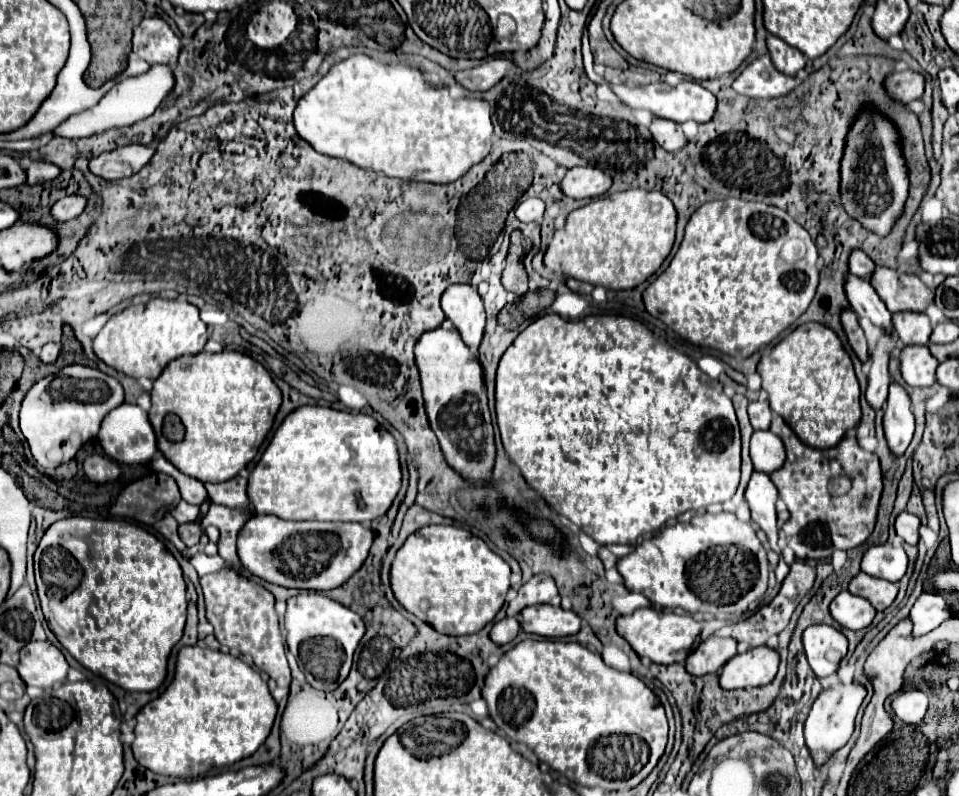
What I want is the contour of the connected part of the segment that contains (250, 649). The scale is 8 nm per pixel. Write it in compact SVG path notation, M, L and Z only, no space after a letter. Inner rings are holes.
M225 566L213 574L201 578L205 596L207 620L215 628L215 638L227 648L239 648L241 654L253 656L255 666L269 672L277 686L289 686L291 674L285 658L285 648L279 632L279 618L275 612L275 596L261 584L241 576L231 566Z

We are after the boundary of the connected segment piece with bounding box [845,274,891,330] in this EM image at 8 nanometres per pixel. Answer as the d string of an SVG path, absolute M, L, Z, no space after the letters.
M855 274L845 276L845 294L851 308L859 314L869 318L877 328L891 330L891 312L879 300L877 292L871 288L869 280L859 278Z

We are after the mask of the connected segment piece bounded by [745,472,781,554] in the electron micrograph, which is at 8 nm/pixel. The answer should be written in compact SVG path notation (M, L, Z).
M753 472L749 486L745 490L745 500L751 508L753 522L767 534L771 548L779 554L777 548L777 518L775 518L775 502L777 502L777 488L773 486L771 478L763 472Z

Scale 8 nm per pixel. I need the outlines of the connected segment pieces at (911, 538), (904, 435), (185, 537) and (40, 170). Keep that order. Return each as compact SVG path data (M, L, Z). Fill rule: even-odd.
M901 512L897 516L897 522L895 522L897 534L903 536L903 540L907 544L917 544L917 540L919 540L919 526L921 526L921 520L915 514L909 514L909 512Z
M899 384L889 386L889 398L885 402L883 414L883 430L891 454L895 458L903 456L915 432L915 418L911 412L909 396Z
M187 523L178 529L179 536L187 547L192 547L199 542L202 532L198 525ZM186 526L186 529L184 527Z
M35 160L27 168L27 184L41 184L41 182L57 178L59 174L61 174L59 166L51 164L51 162L45 162L45 160Z

